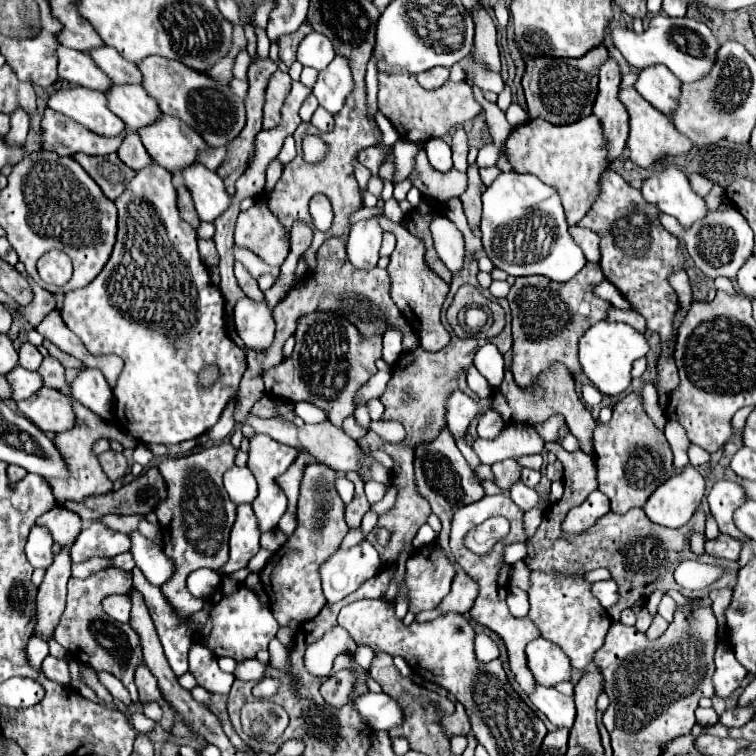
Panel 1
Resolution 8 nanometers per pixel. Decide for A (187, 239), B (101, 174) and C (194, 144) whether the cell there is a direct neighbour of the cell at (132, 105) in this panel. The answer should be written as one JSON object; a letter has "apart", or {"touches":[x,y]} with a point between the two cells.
{"A":"apart","B":"apart","C":{"touches":[150,124]}}

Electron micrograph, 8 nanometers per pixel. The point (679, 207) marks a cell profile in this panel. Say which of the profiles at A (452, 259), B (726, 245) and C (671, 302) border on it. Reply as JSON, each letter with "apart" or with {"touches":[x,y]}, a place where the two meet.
{"A":"apart","B":{"touches":[679,223]},"C":{"touches":[648,202]}}

